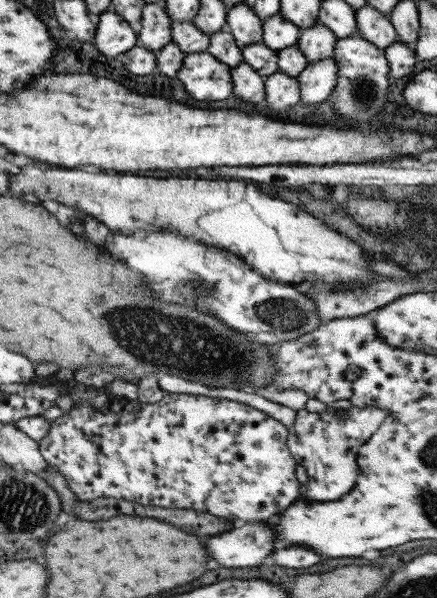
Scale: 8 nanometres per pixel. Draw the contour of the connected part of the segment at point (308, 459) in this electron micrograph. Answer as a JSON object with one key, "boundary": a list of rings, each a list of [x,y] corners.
{"boundary":[[[351,406],[345,411],[308,412],[306,409],[296,411],[295,421],[288,428],[287,448],[293,460],[301,465],[307,475],[307,485],[298,486],[309,500],[337,500],[345,496],[359,475],[356,462],[357,448],[369,439],[383,422],[388,412],[379,407]]]}

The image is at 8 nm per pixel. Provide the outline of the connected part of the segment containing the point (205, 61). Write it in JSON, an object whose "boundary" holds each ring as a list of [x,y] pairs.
{"boundary":[[[206,50],[186,54],[176,78],[183,85],[185,94],[193,100],[224,101],[233,90],[230,69]]]}

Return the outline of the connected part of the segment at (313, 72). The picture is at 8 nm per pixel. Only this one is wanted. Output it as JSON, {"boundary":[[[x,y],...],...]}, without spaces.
{"boundary":[[[332,57],[307,64],[296,79],[300,102],[307,106],[319,104],[334,90],[337,68]]]}

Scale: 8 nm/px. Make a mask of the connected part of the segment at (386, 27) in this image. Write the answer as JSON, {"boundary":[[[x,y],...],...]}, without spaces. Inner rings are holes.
{"boundary":[[[363,4],[361,8],[357,8],[354,16],[356,33],[359,34],[359,38],[371,42],[375,48],[383,51],[389,44],[393,44],[397,40],[397,33],[391,26],[388,16],[379,14],[369,4]]]}

